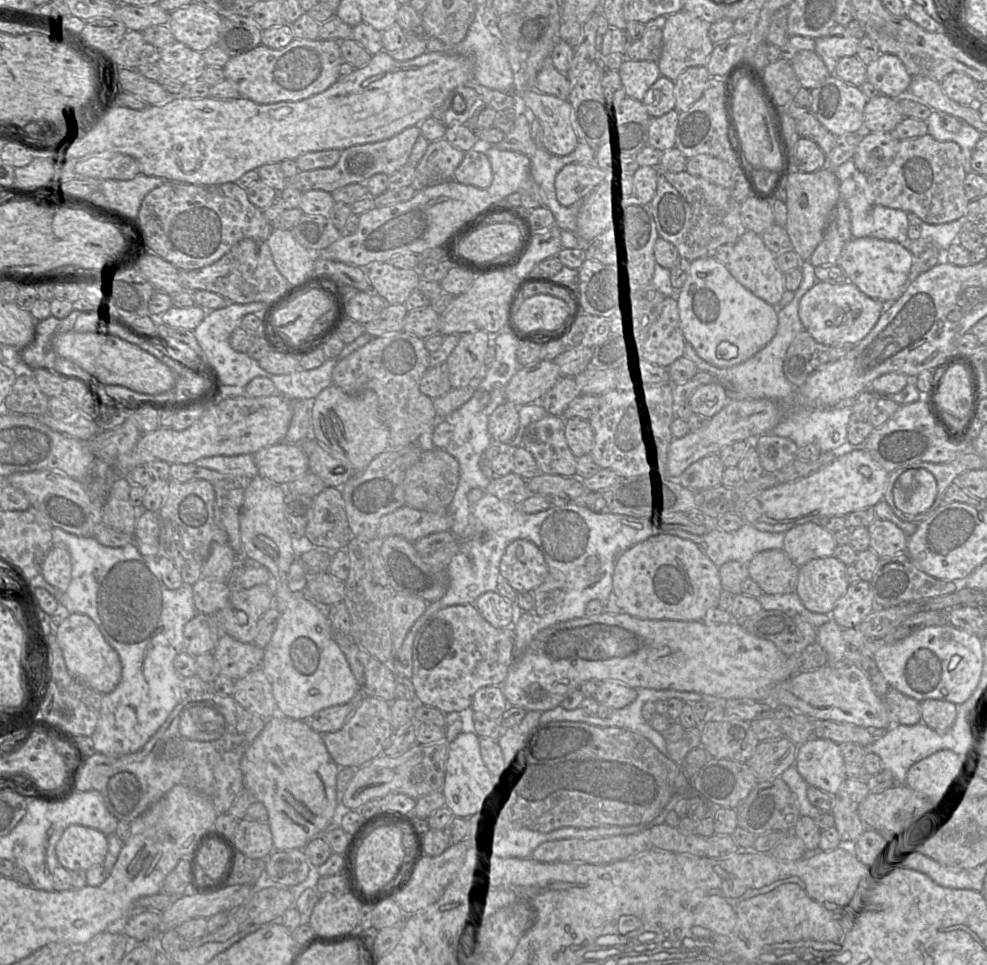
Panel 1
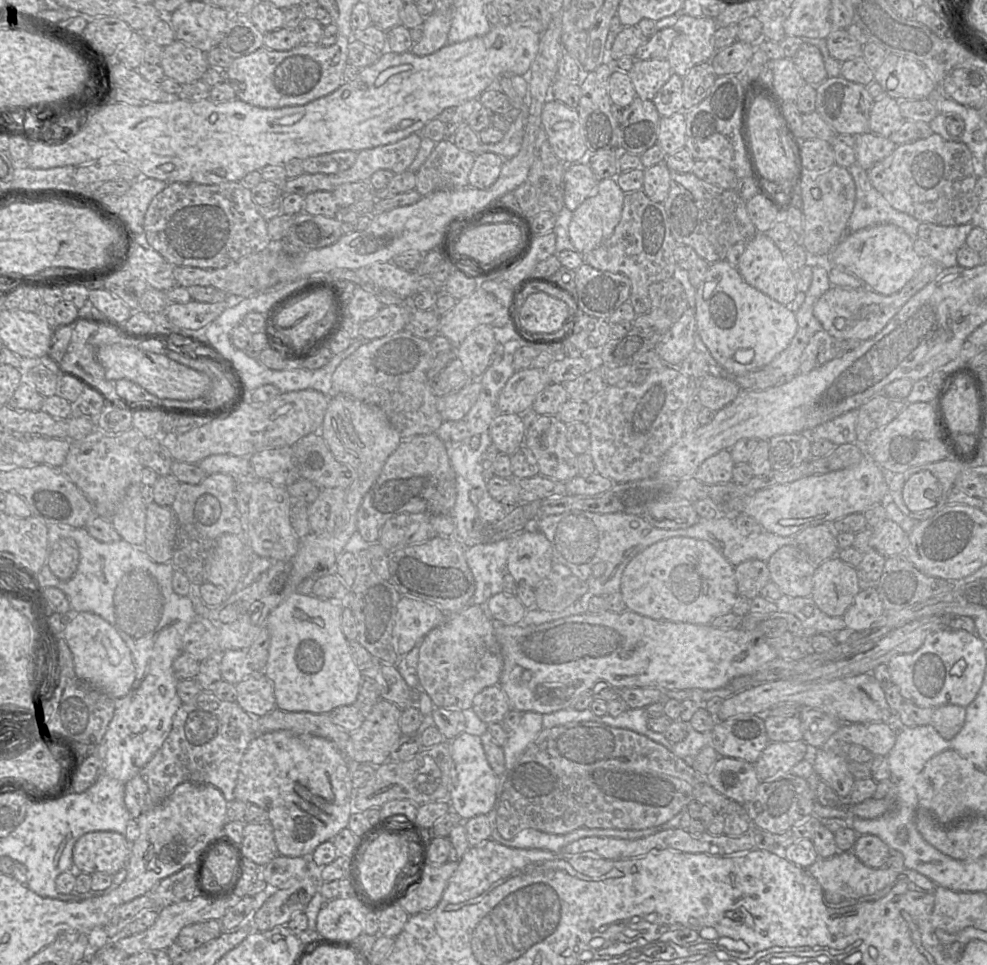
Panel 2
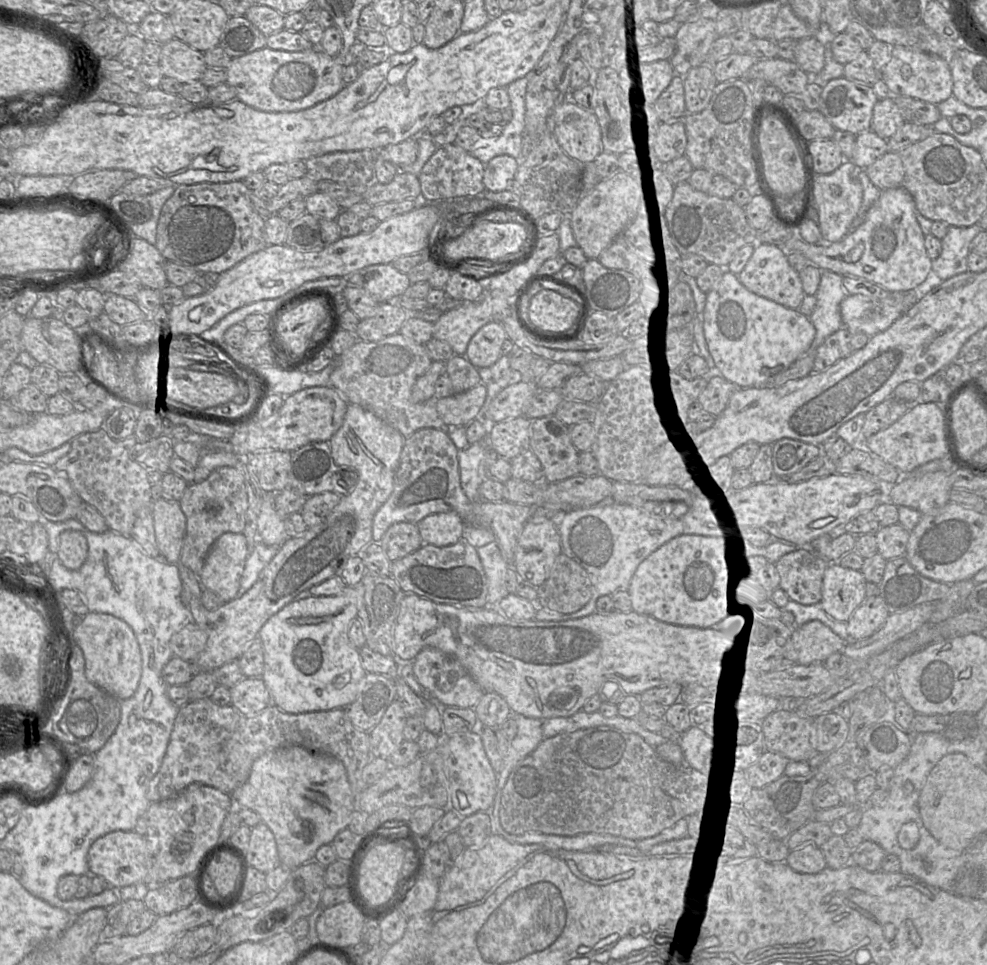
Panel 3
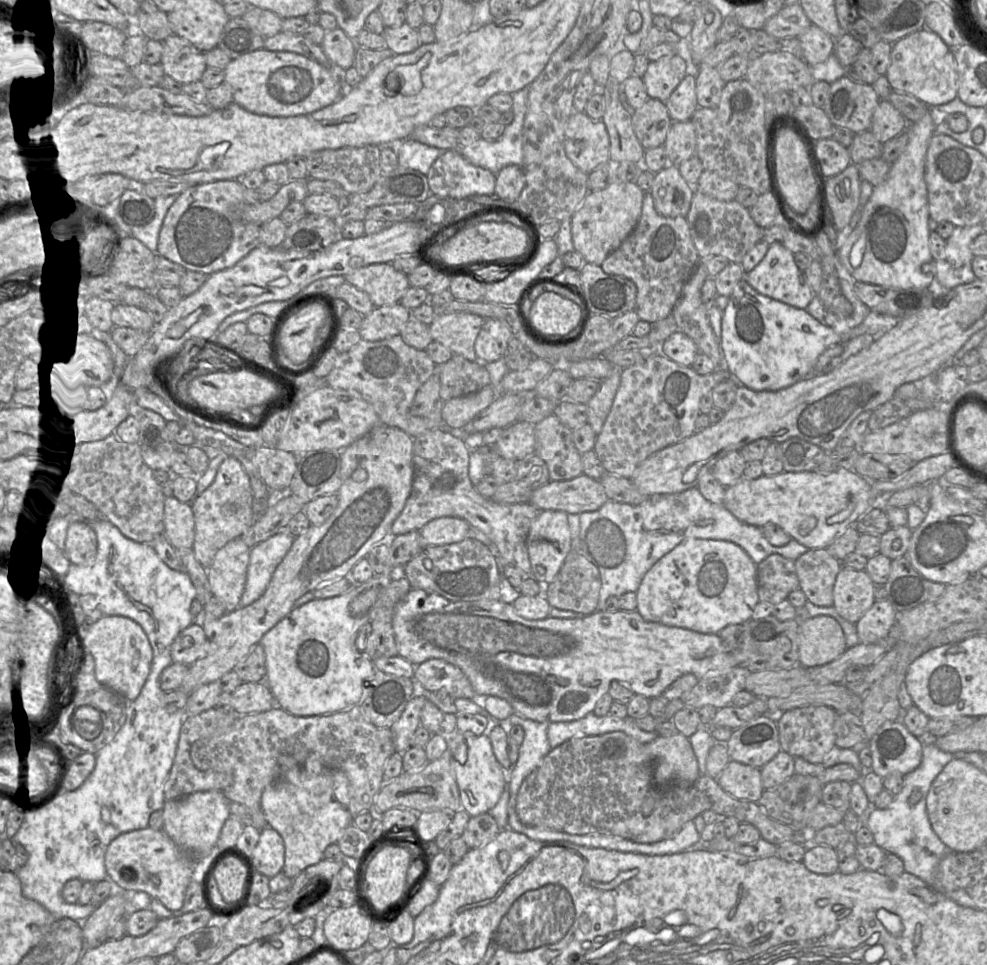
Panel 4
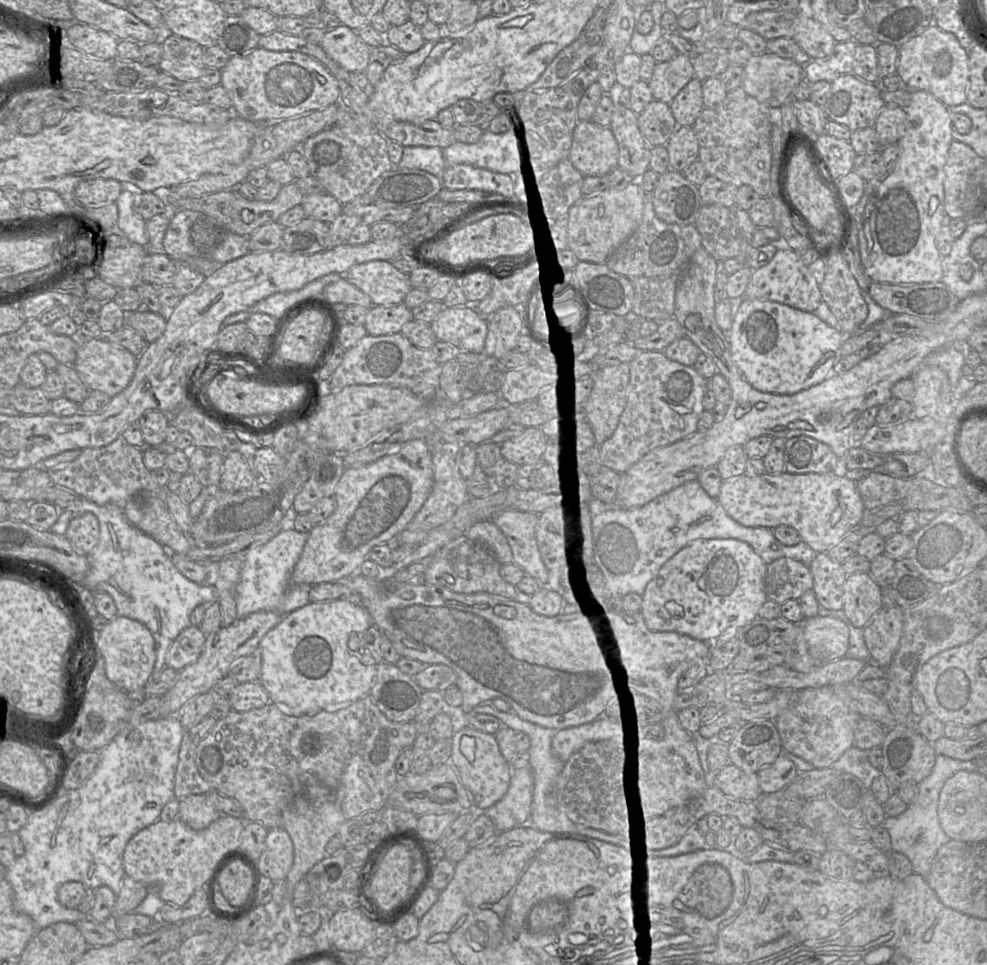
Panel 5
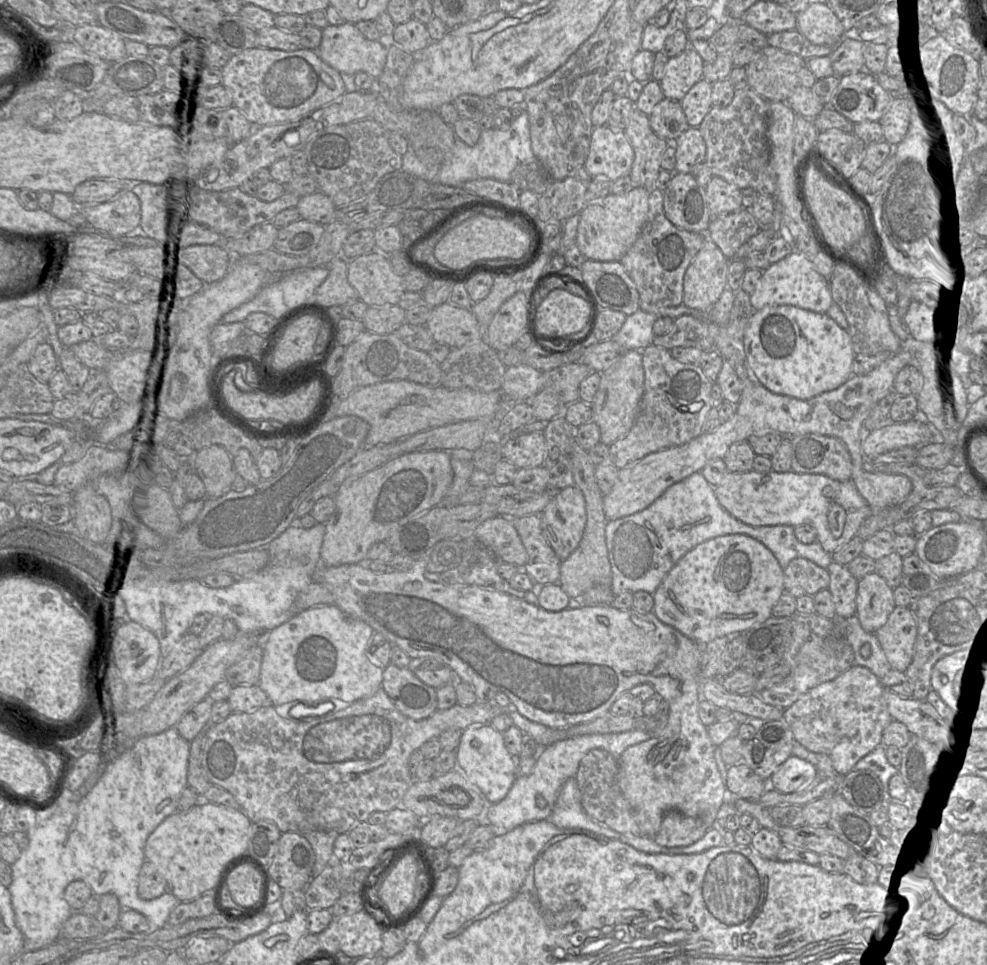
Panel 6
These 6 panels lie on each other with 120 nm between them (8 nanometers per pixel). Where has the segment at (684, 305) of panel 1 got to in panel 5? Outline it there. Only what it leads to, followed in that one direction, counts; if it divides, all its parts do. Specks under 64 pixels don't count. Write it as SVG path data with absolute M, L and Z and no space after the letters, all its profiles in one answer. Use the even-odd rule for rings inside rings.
M741 299L735 300L735 313L732 320L731 328L728 332L728 341L730 344L731 358L745 380L751 384L753 388L764 393L793 395L800 391L806 390L814 385L817 385L827 379L832 373L835 364L841 359L840 348L843 342L847 339L847 334L844 334L840 329L834 328L818 318L814 312L805 312L788 305L781 304L771 300L758 299Z

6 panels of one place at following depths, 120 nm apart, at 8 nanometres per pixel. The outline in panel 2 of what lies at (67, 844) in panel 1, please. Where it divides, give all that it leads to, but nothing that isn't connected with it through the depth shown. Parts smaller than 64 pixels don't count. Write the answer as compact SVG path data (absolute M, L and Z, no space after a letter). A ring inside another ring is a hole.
M117 832L86 833L73 847L73 869L90 875L95 872L114 875L126 866L131 844L123 834Z

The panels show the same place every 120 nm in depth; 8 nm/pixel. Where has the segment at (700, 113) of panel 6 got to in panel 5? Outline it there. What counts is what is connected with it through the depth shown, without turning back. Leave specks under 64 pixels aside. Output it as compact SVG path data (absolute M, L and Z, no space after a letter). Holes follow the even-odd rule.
M692 78L669 104L673 116L681 127L693 127L697 117L705 108L702 97L702 82Z

